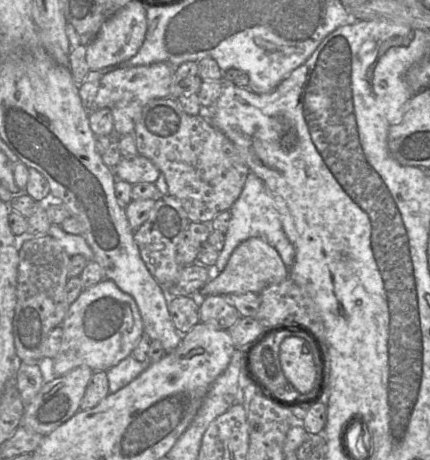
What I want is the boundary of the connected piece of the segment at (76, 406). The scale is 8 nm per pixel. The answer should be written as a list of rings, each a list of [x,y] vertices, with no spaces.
[[[84,365],[50,381],[45,381],[36,396],[25,405],[20,425],[44,436],[68,421],[80,410],[80,403],[93,373],[90,367]]]

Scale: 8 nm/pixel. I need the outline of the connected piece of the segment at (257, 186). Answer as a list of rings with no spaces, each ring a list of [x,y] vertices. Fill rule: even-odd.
[[[250,172],[247,176],[243,190],[230,208],[230,213],[231,220],[225,234],[224,247],[219,252],[215,265],[213,265],[218,271],[222,272],[224,270],[233,250],[241,242],[251,237],[259,237],[265,240],[277,250],[283,263],[288,268],[292,267],[295,261],[295,249],[283,230],[280,213],[272,194],[263,180],[253,172]]]

